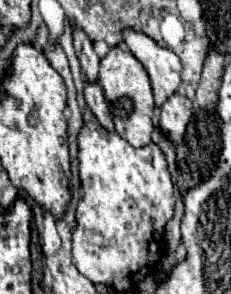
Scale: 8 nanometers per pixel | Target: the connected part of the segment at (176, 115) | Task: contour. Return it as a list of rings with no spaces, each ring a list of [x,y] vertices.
[[[182,94],[170,96],[166,100],[166,104],[162,106],[160,130],[168,136],[168,140],[172,140],[172,144],[180,144],[190,116],[192,116],[192,112],[184,106],[184,96]]]

